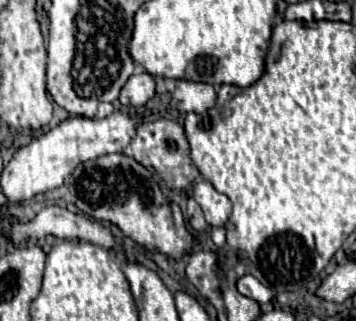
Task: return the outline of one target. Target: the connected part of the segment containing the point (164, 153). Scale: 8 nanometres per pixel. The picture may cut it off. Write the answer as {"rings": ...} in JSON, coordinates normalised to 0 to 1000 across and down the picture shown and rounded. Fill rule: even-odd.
{"rings":[[[441,371],[441,377],[419,377],[419,383],[396,383],[385,396],[379,427],[368,433],[368,445],[357,452],[351,477],[374,495],[385,495],[396,514],[407,520],[430,520],[447,533],[447,545],[458,551],[458,564],[492,589],[508,595],[520,589],[531,570],[542,570],[559,551],[559,533],[542,520],[537,495],[531,495],[531,452],[520,445],[520,414],[514,396],[492,377],[475,371]]]}

